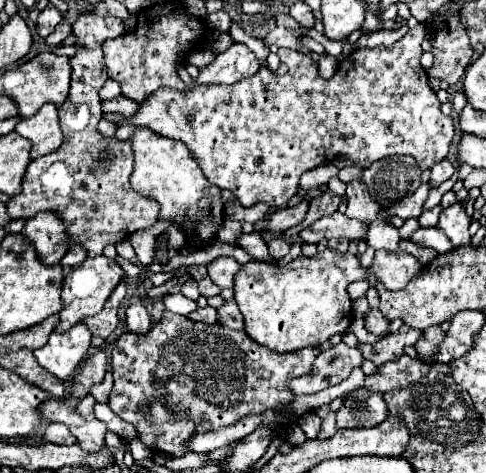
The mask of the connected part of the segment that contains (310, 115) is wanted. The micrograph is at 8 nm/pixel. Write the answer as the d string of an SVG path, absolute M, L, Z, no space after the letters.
M418 24L390 48L356 48L346 56L346 70L340 64L330 80L320 76L318 64L310 56L280 48L278 58L288 66L284 74L260 66L254 76L230 86L194 86L186 90L162 88L150 94L150 98L140 104L136 116L126 118L124 122L146 126L160 136L184 142L198 160L208 182L234 192L238 202L246 208L258 202L276 208L286 206L296 194L298 180L304 172L330 164L340 156L350 158L358 168L368 168L372 162L390 154L412 154L424 170L448 154L454 136L454 120L440 112L440 102L420 64L422 38L424 24Z

